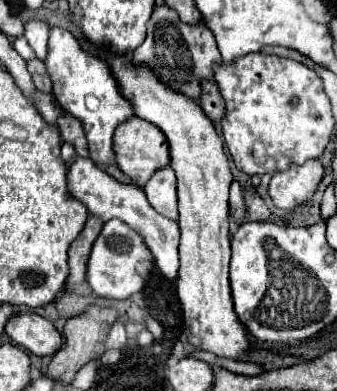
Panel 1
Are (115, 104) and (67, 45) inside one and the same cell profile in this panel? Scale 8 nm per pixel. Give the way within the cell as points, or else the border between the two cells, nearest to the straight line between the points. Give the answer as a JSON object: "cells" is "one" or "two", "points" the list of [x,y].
{"cells":"one","points":[[111,94],[88,74]]}

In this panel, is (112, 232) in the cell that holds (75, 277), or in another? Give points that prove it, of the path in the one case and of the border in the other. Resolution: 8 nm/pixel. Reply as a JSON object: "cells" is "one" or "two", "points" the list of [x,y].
{"cells":"two","points":[[86,279],[87,265],[92,251],[92,246],[95,244],[96,238],[98,238],[98,236],[100,235],[100,232],[102,231],[104,224]]}

